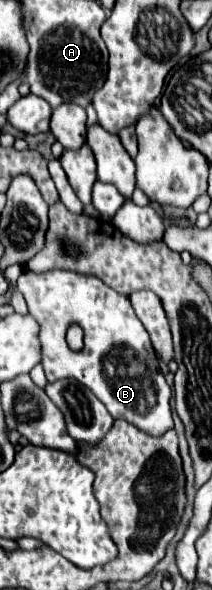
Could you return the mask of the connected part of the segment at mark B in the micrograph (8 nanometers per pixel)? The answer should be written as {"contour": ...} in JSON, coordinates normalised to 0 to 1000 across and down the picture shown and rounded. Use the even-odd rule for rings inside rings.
{"contour":[[[278,456],[222,459],[222,463],[118,459],[90,469],[80,486],[127,507],[137,531],[184,547],[193,615],[203,615],[222,646],[269,646],[297,639],[382,646],[401,656],[420,656],[448,666],[448,673],[505,690],[505,697],[542,710],[599,710],[703,741],[759,741],[778,731],[816,727],[816,707],[807,707],[807,690],[797,690],[807,656],[788,653],[769,632],[741,622],[750,615],[731,605],[731,592],[703,578],[703,564],[646,541],[618,507],[599,500],[552,497],[542,490],[524,490],[458,469],[401,469],[373,463],[325,463],[325,459],[278,459]],[[335,547],[382,551],[382,558],[401,561],[401,588],[373,598],[335,595],[307,578],[307,561]]]}

